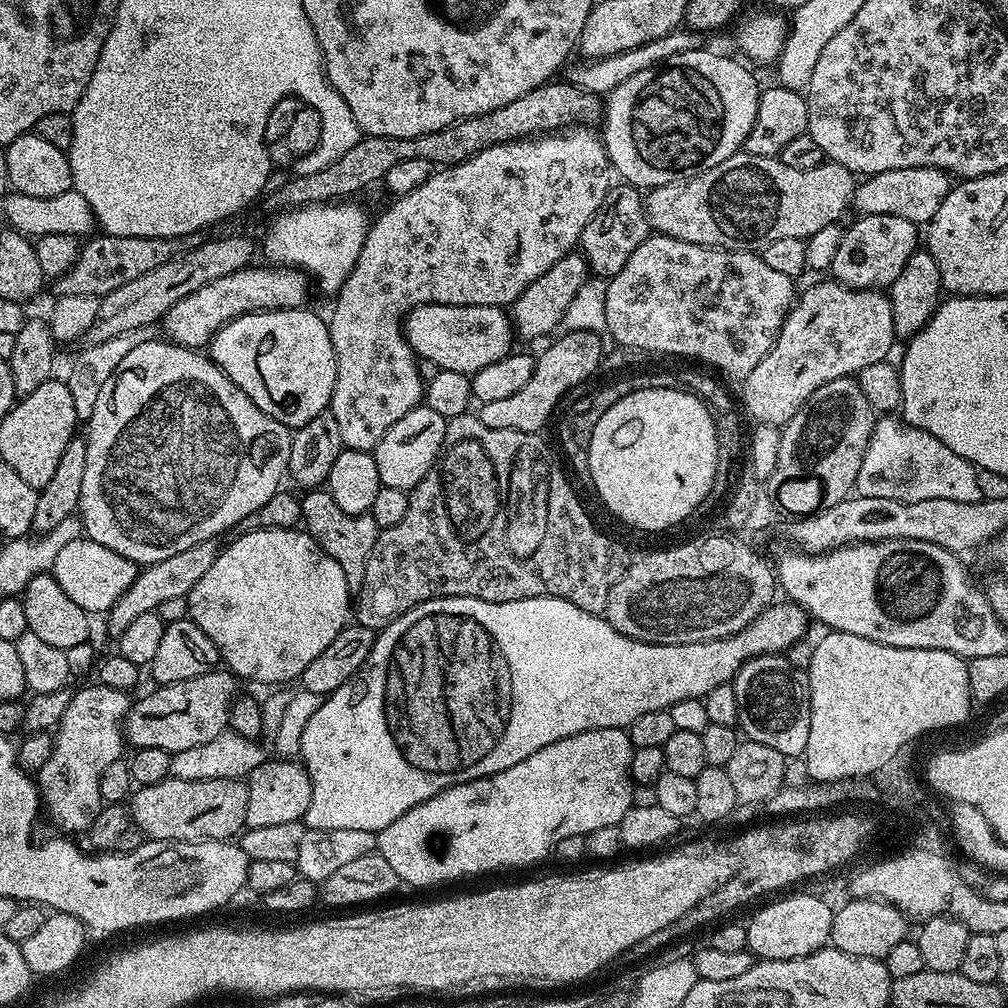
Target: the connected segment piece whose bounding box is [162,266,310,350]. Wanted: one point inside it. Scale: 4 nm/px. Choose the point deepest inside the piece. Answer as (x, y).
(192, 322)

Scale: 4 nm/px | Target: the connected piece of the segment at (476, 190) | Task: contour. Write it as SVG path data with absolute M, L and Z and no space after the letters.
M569 126L551 134L490 146L486 150L474 154L474 158L470 158L466 162L450 164L433 171L432 176L426 178L426 182L422 182L422 186L418 186L418 190L405 196L395 197L391 201L393 204L377 220L375 217L371 221L366 234L366 242L362 246L362 254L358 254L358 262L354 262L354 270L350 270L346 282L340 287L340 291L335 293L336 305L332 308L332 317L329 315L326 320L336 359L336 381L332 391L330 411L338 422L338 434L342 434L344 448L372 452L376 443L386 434L386 430L390 430L390 426L394 426L394 422L398 422L398 418L410 414L410 410L421 407L422 401L425 399L426 380L423 375L420 377L419 366L421 367L421 365L418 363L416 353L408 345L402 327L402 318L407 317L412 309L417 308L419 304L511 306L526 290L526 286L530 286L530 282L542 278L542 274L546 274L546 270L550 270L550 266L554 266L563 256L567 256L579 245L582 230L586 230L586 222L590 222L590 218L594 218L598 206L602 206L609 188L613 187L614 184L608 154L604 150L604 141L597 133L595 136L592 131L593 129L588 126Z

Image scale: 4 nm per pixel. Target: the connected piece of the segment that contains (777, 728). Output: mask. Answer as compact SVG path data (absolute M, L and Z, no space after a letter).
M765 654L748 660L736 671L736 679L731 681L734 694L738 694L738 718L736 723L739 731L747 739L762 742L762 746L771 746L785 758L803 757L806 742L810 742L810 698L812 683L808 681L808 673L790 666L784 654Z

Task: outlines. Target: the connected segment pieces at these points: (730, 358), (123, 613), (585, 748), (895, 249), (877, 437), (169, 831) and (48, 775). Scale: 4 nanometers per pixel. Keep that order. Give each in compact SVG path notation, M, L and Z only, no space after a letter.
M652 234L630 254L626 266L608 280L606 326L621 348L637 348L645 354L657 352L660 356L693 356L740 382L770 354L788 311L798 299L798 288L792 284L793 277L772 269L763 255L707 248Z
M215 539L198 542L198 546L190 546L190 550L178 550L178 554L170 554L170 558L162 558L162 562L149 564L141 567L140 572L132 580L132 585L125 587L120 593L118 602L106 613L106 620L113 628L113 633L120 633L138 618L138 614L154 612L162 602L167 602L169 598L182 598L188 595L188 591L196 585L198 578L214 566L218 554L222 551L221 545L216 545Z
M599 728L550 742L538 754L530 754L526 762L510 766L497 776L478 778L474 782L459 784L434 794L426 802L406 810L398 822L390 822L378 834L378 848L390 862L397 881L428 888L431 884L444 884L459 876L476 876L479 872L492 872L495 868L520 868L523 864L536 864L551 853L562 838L588 836L590 830L602 826L617 826L626 810L632 807L633 782L630 774L632 743L622 728Z
M894 214L857 215L852 225L844 228L842 242L838 242L838 250L834 250L834 262L830 269L831 279L838 284L845 284L848 288L871 288L873 290L887 290L891 288L894 278L902 274L902 266L910 259L910 254L918 251L922 236L918 233L918 226L914 222L906 222L906 218L894 218Z
M884 414L877 419L874 430L870 434L870 446L866 446L866 458L862 458L862 470L858 470L854 492L857 496L894 498L898 502L926 502L926 498L950 498L953 502L973 504L982 499L978 490L977 471L976 465L954 454L950 446L926 434L926 430L909 428L903 419L892 414Z
M172 776L154 786L137 787L130 797L130 820L149 840L231 841L246 825L248 786L243 779L227 776L209 780L183 780Z
M91 683L73 691L70 706L66 706L66 714L62 714L60 725L54 730L50 758L38 773L43 811L64 834L82 833L98 818L102 807L98 781L110 762L125 755L124 719L130 707L129 693Z

